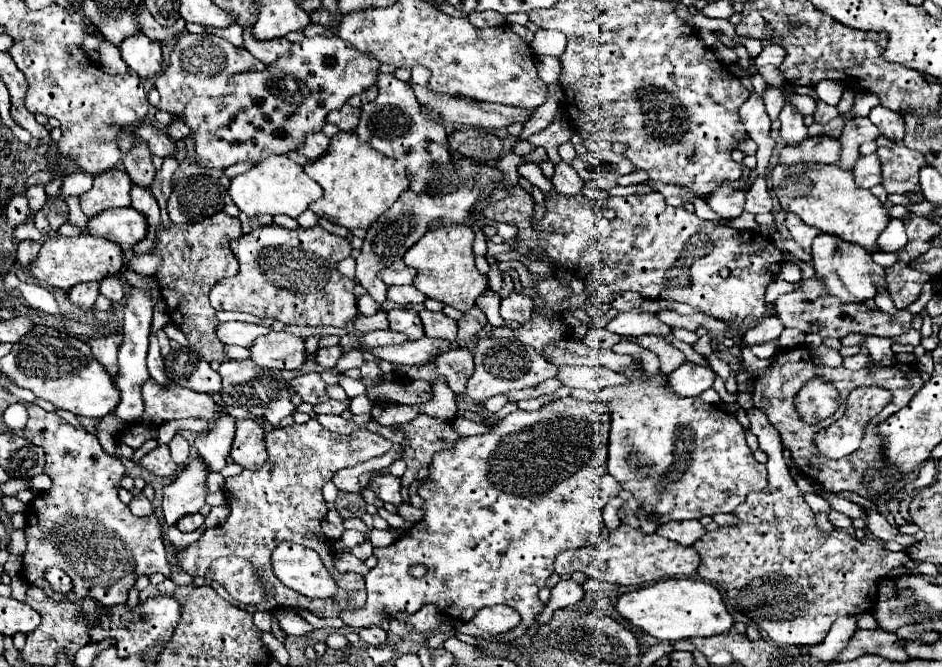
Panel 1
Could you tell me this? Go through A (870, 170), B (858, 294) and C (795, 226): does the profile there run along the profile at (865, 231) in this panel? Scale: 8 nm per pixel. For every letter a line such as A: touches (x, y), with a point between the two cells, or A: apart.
A: touches (856, 183)
B: touches (847, 241)
C: touches (804, 221)

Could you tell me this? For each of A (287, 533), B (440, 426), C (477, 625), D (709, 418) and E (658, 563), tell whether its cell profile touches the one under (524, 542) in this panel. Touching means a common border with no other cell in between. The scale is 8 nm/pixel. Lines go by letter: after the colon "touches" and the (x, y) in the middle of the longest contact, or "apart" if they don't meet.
A: touches (359, 606)
B: touches (438, 451)
C: touches (498, 604)
D: touches (607, 443)
E: touches (577, 548)

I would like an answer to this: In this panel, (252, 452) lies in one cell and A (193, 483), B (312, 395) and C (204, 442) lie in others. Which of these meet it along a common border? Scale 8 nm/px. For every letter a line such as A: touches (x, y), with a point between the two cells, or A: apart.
A: apart
B: apart
C: touches (233, 438)

